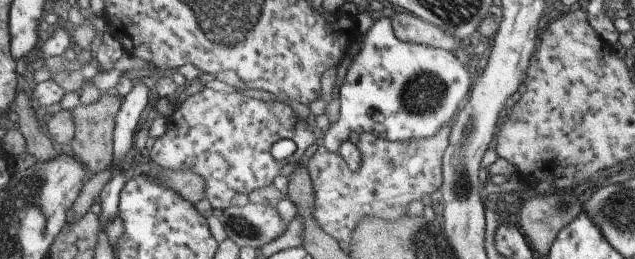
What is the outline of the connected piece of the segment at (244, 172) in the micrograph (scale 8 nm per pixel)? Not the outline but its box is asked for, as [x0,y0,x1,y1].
[151,89,318,211]

